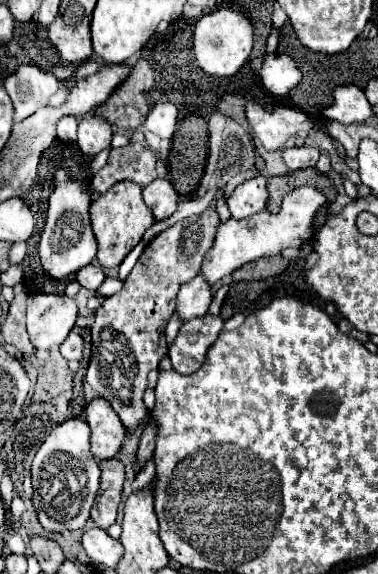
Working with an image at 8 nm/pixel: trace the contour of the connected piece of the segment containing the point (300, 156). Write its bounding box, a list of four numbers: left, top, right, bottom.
[282,145,320,169]

